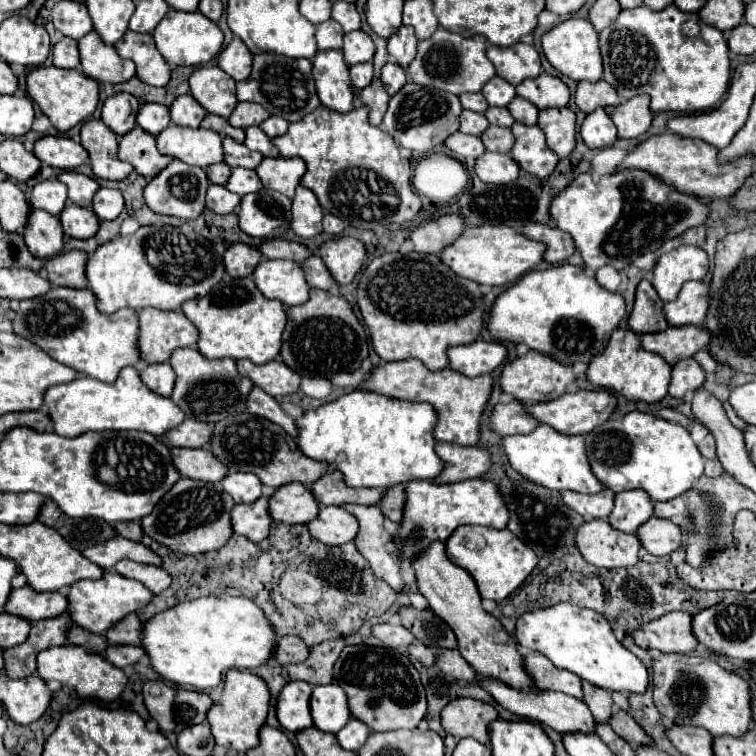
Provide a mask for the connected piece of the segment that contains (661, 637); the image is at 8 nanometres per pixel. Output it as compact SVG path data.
M670 612L654 622L642 624L630 636L634 638L636 646L644 650L660 650L660 652L680 652L690 654L698 642L694 642L690 630L692 616L682 612Z

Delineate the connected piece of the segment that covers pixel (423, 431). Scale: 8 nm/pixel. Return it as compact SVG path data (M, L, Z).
M354 390L342 394L334 402L318 406L316 410L304 412L296 420L296 428L298 450L308 458L328 462L330 466L334 466L338 472L342 472L346 486L386 490L390 486L406 484L410 480L434 480L442 472L442 460L434 454L434 408L426 402L406 402Z

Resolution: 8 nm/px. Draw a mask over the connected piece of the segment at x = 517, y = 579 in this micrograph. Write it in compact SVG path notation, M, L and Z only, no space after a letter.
M462 526L446 540L446 556L452 564L464 568L476 582L482 598L502 602L508 598L534 570L538 556L520 538L514 538L510 530L494 530L482 526Z

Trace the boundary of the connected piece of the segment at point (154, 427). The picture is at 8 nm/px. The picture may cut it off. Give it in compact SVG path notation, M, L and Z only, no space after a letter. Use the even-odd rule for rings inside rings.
M132 366L120 370L116 382L104 384L96 378L76 378L68 384L50 386L44 394L44 408L52 420L52 432L60 436L78 436L86 430L140 430L154 436L162 436L166 430L178 426L184 420L182 410L146 388L140 382L138 372Z

